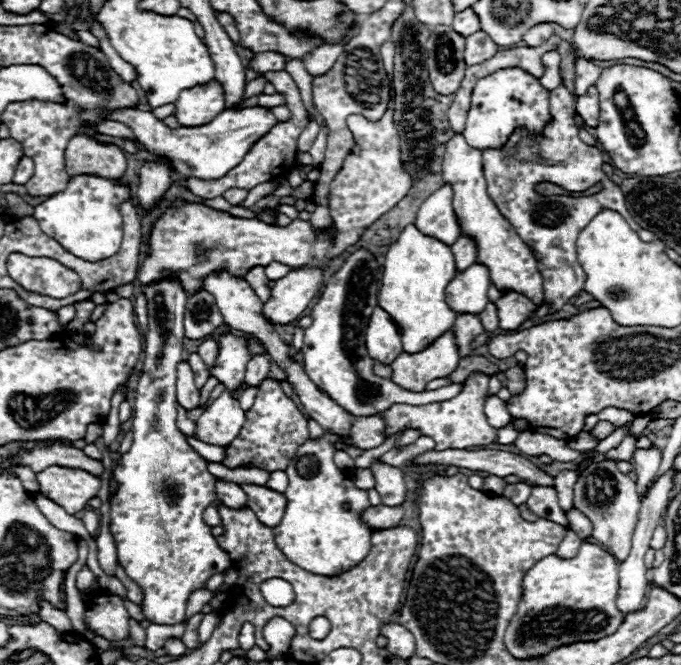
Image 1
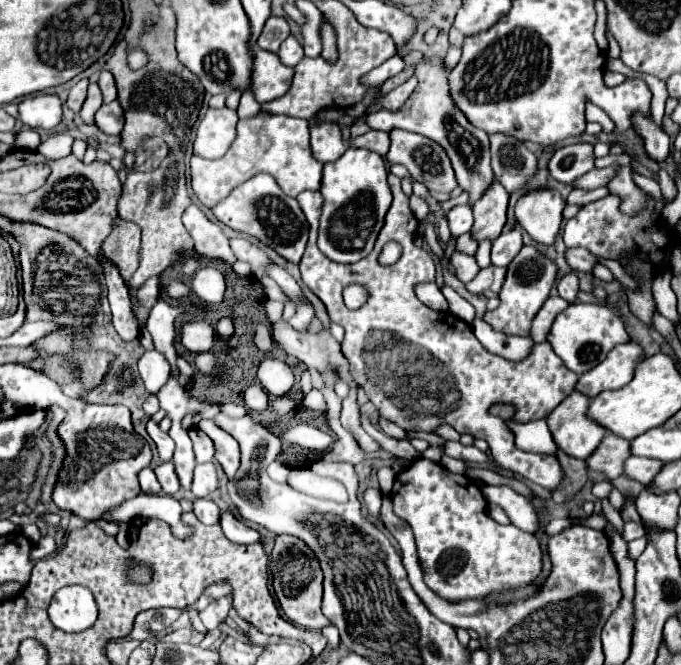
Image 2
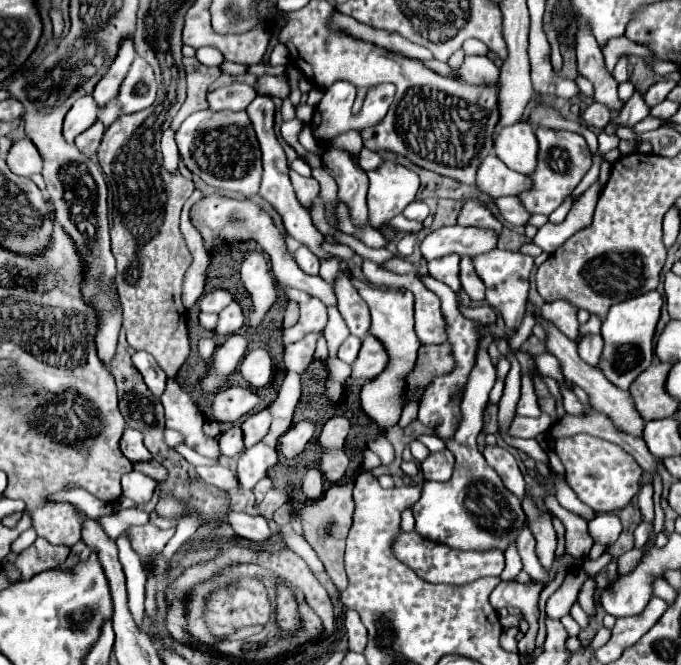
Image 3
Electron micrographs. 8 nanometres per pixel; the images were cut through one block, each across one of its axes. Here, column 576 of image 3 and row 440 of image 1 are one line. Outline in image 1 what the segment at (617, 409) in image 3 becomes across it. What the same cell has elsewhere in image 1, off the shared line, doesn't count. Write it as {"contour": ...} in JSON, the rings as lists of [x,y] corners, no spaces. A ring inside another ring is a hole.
{"contour":[[[370,416],[370,418],[354,418],[352,420],[352,446],[370,450],[386,440],[386,420],[380,416]]]}

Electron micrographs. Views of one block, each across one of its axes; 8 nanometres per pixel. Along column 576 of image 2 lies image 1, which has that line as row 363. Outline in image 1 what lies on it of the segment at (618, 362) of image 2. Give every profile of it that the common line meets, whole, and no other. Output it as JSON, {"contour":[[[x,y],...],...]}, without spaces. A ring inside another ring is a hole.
{"contour":[[[378,306],[374,308],[374,314],[366,328],[366,348],[370,358],[382,364],[392,364],[394,358],[402,354],[402,342],[400,342],[400,332],[396,324]]]}

